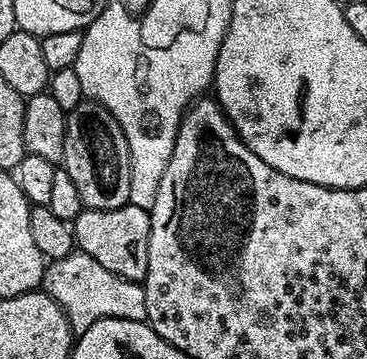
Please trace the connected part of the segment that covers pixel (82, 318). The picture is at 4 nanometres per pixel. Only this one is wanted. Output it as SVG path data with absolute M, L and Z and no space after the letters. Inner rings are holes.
M78 248L72 250L69 256L61 256L46 263L41 289L44 294L57 300L57 304L69 320L72 331L75 332L81 332L89 328L89 324L106 318L138 322L147 320L142 285L109 272L109 268L101 268L101 264L93 260L93 256Z

